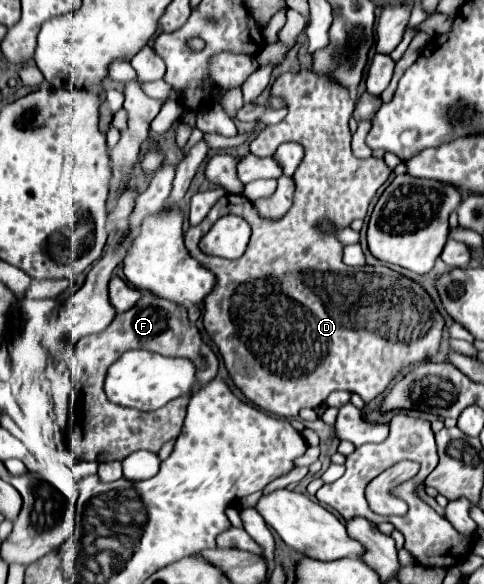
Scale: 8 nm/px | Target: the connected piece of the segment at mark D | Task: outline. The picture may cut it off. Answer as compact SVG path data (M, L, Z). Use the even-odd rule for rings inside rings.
M304 70L296 74L282 74L272 84L272 94L286 100L288 116L280 124L260 130L250 144L250 152L256 156L272 156L284 142L302 144L306 156L292 176L296 184L292 208L284 218L270 220L262 218L244 194L224 194L198 226L188 228L184 242L190 254L218 278L216 288L204 298L204 328L218 346L234 384L263 411L282 418L294 418L302 408L318 408L334 390L354 392L364 402L374 400L388 388L402 368L422 364L438 354L444 316L418 282L400 276L386 266L374 266L370 268L370 274L368 268L346 266L342 262L344 246L340 240L334 234L320 230L322 220L332 222L334 228L340 230L348 228L352 220L364 218L376 190L392 172L384 160L374 156L360 160L352 154L348 120L354 112L354 100L348 90L334 84L328 76ZM224 214L238 214L252 226L252 238L242 258L224 260L200 252L200 238Z

